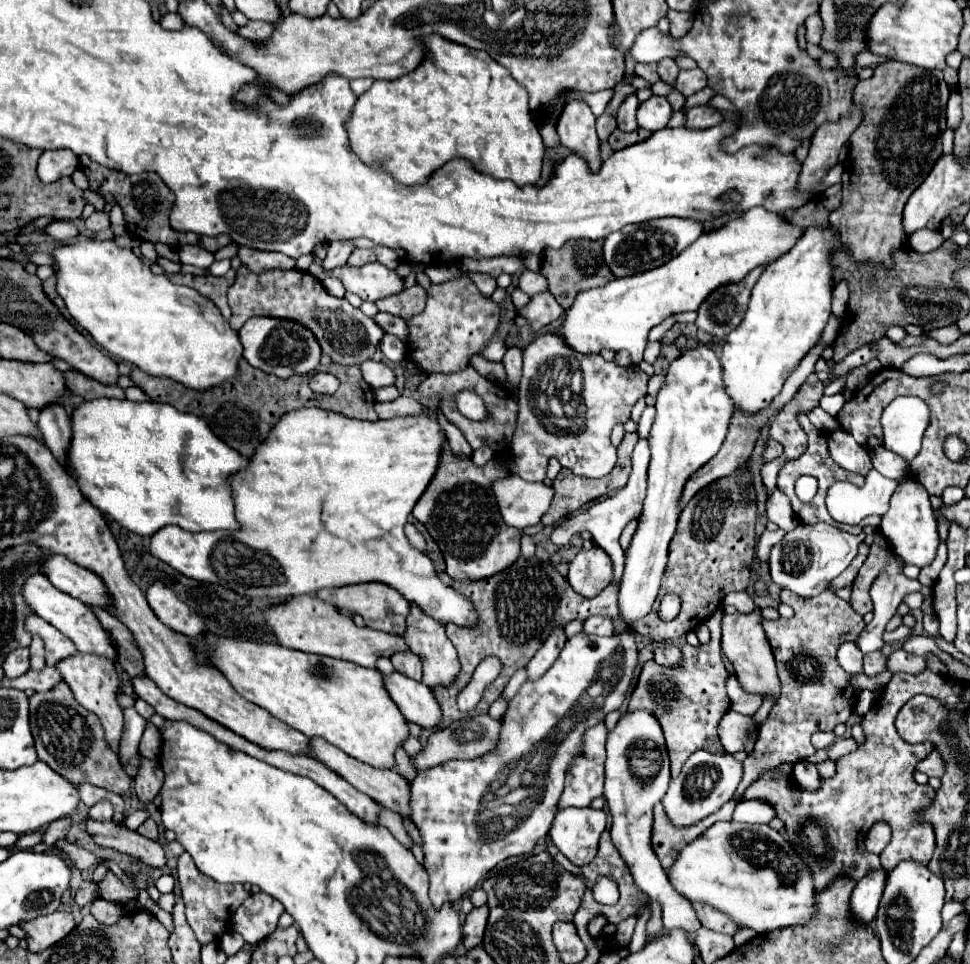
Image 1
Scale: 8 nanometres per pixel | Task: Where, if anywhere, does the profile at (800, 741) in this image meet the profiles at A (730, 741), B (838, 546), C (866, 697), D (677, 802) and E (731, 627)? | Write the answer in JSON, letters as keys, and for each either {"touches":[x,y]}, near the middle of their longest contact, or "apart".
{"A":{"touches":[754,744]},"B":{"touches":[802,595]},"C":{"touches":[856,699]},"D":{"touches":[740,781]},"E":{"touches":[773,657]}}

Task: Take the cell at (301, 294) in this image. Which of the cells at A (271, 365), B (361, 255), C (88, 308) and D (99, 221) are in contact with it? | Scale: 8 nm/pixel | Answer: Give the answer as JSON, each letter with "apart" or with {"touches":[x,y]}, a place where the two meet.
{"A":{"touches":[287,320]},"B":"apart","C":{"touches":[231,328]},"D":"apart"}

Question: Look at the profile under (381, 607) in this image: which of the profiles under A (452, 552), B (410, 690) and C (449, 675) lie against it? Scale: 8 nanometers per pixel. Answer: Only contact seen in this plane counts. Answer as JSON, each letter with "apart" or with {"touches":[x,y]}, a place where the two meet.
{"A":"apart","B":"apart","C":{"touches":[406,620]}}

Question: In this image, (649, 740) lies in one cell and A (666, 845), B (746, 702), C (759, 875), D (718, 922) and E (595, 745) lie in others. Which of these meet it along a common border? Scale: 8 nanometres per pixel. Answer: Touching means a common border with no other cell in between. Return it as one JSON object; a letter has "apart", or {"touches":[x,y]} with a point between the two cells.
{"A":{"touches":[650,842]},"B":"apart","C":{"touches":[679,892]},"D":{"touches":[697,916]},"E":{"touches":[604,763]}}

